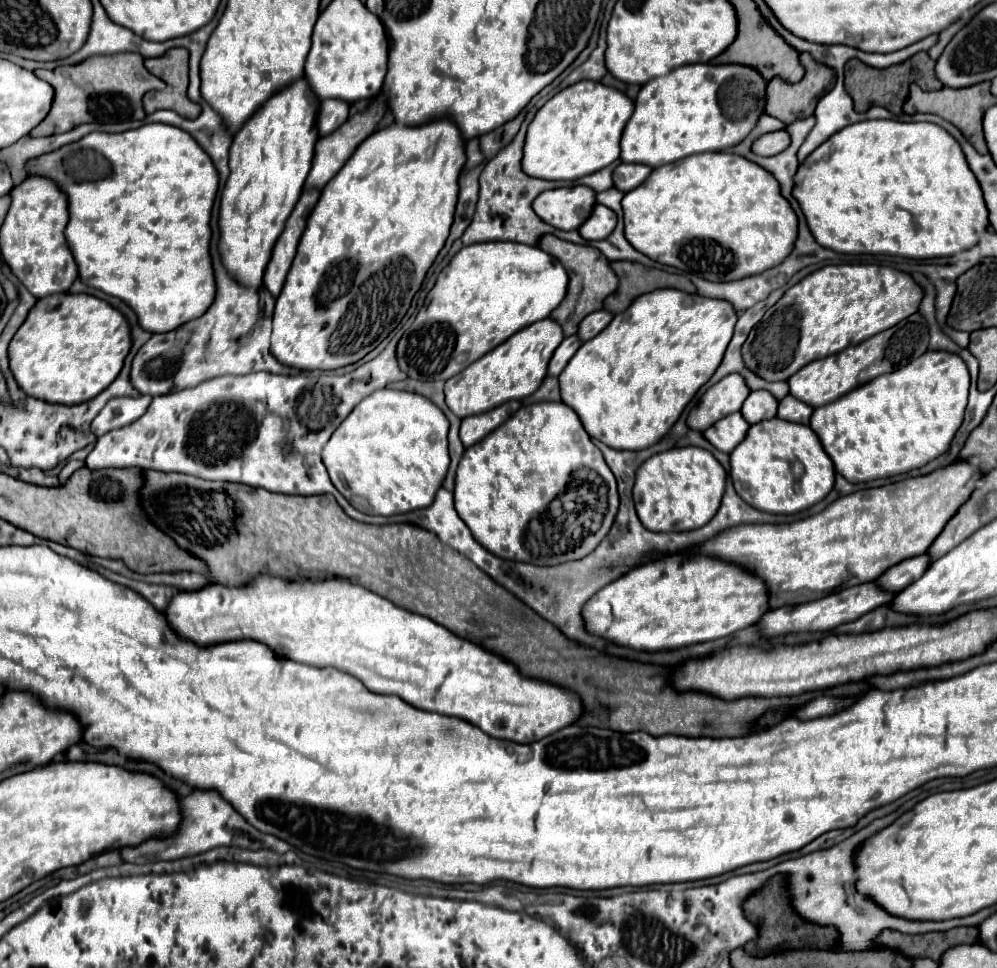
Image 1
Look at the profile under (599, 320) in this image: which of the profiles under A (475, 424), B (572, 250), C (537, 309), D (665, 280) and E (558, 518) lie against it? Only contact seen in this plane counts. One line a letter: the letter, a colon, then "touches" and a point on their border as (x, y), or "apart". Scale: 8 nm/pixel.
A: apart
B: touches (586, 316)
C: apart
D: touches (609, 311)
E: apart

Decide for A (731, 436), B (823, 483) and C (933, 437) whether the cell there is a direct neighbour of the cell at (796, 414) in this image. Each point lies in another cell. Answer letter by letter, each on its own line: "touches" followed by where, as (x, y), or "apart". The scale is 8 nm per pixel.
A: apart
B: touches (791, 420)
C: touches (810, 416)

